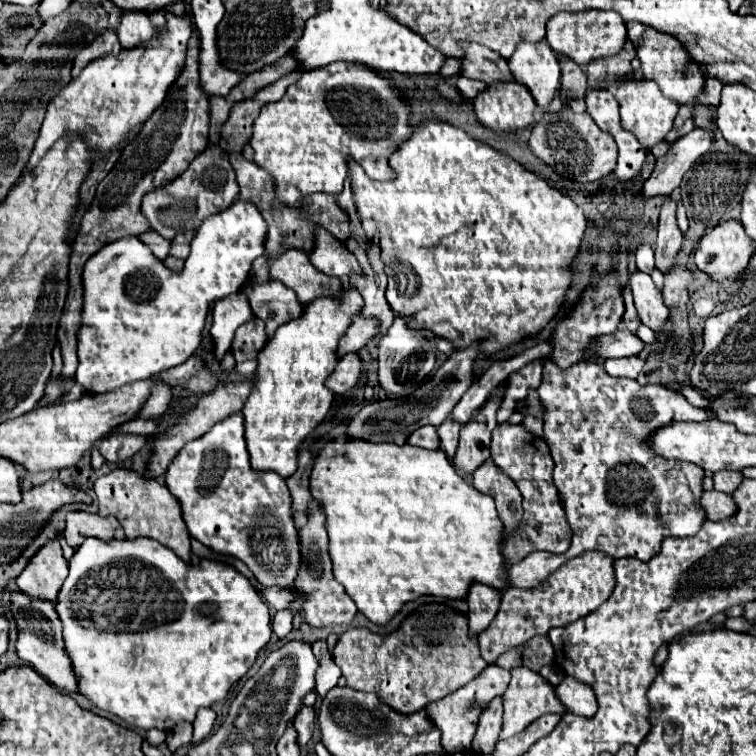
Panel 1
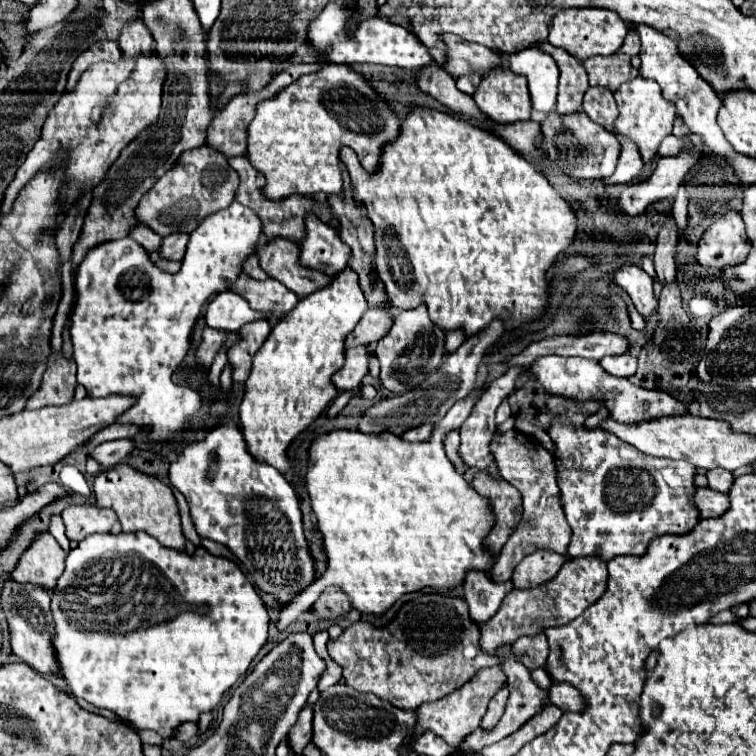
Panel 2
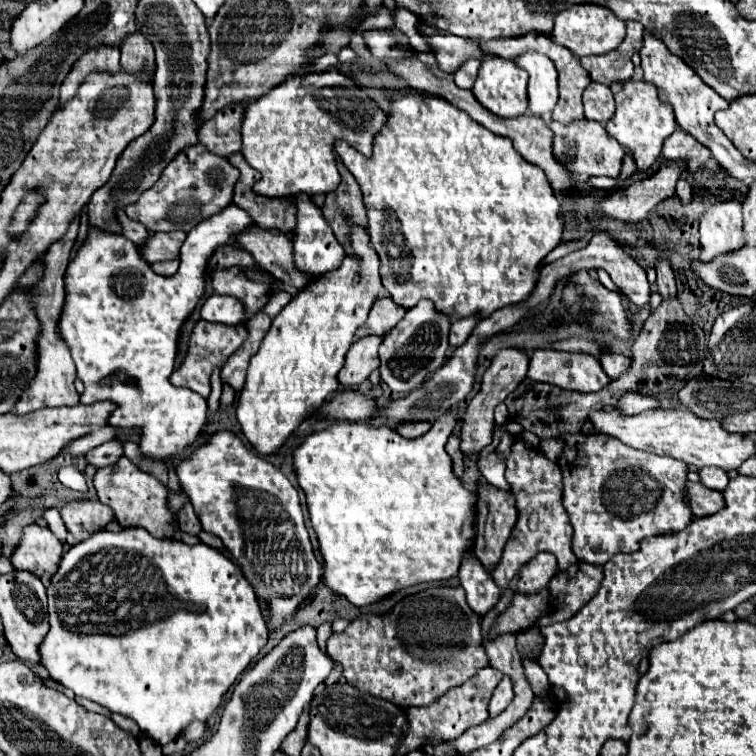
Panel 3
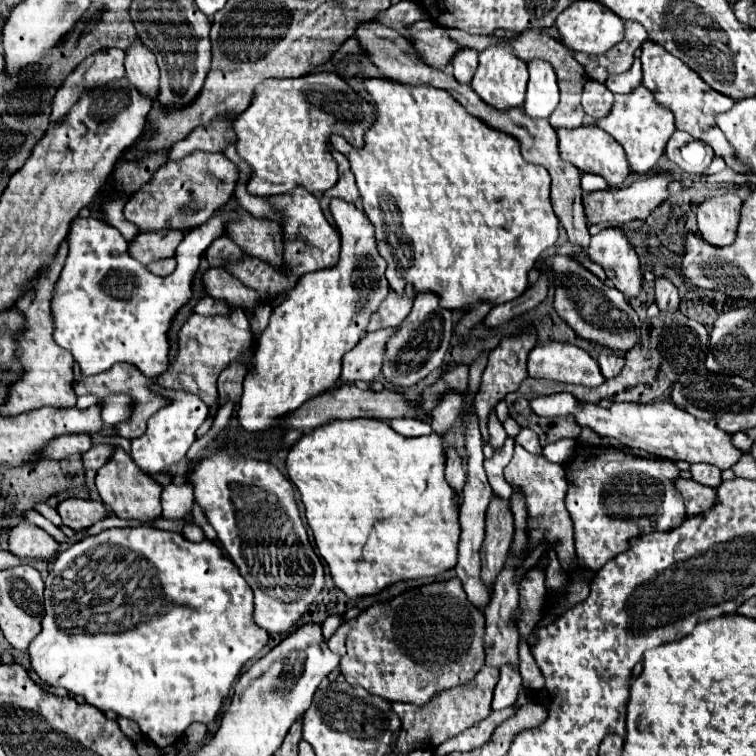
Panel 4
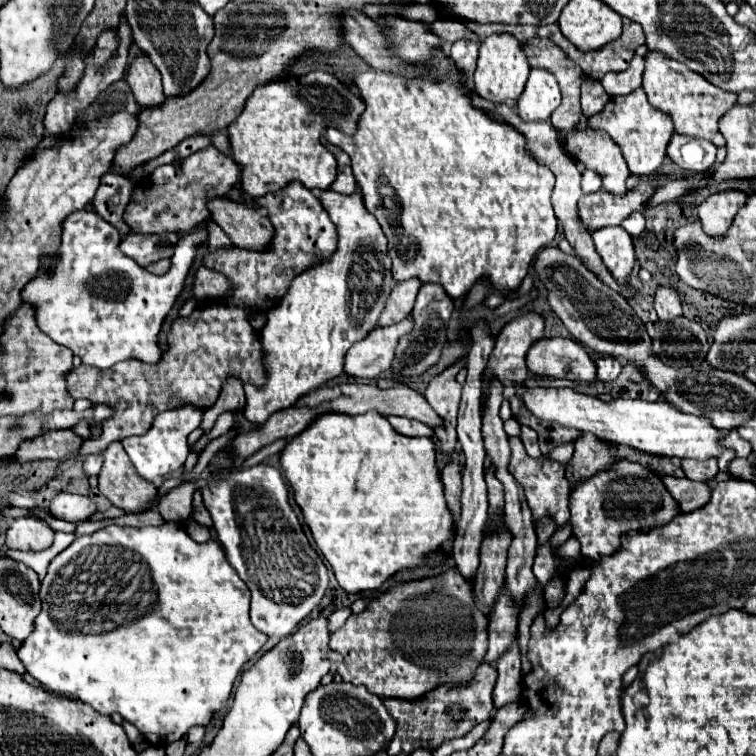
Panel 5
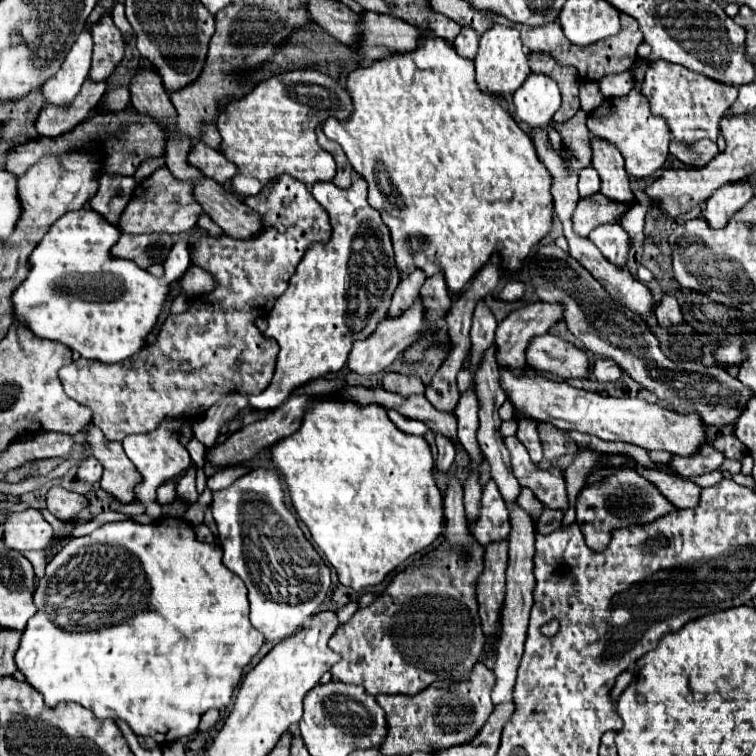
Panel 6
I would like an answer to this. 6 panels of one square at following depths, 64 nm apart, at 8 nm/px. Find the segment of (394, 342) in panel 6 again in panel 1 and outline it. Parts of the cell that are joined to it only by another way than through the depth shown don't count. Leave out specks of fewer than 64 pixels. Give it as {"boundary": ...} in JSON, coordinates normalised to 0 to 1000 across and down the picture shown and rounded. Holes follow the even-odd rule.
{"boundary":[[[458,468],[455,474],[447,476],[444,489],[434,497],[431,511],[444,521],[444,524],[458,524],[468,516],[474,508],[474,495],[479,492],[479,476],[471,468]]]}

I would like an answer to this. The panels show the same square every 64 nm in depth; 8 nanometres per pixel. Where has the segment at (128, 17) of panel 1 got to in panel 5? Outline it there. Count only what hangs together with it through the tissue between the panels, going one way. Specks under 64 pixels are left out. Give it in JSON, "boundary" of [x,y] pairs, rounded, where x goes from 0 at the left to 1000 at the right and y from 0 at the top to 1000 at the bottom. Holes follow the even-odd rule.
{"boundary":[[[180,74],[175,79],[175,85],[169,87],[167,108],[172,111],[183,138],[188,143],[201,143],[220,132],[220,127],[214,124],[212,95],[209,95],[209,90],[204,90],[204,85],[196,74]]]}

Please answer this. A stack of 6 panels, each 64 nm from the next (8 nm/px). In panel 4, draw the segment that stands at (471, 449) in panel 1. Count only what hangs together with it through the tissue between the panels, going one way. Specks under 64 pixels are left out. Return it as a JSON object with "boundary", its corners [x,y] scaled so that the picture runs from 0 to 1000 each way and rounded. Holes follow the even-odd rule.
{"boundary":[[[698,437],[698,442],[685,442],[685,444],[677,444],[677,447],[669,447],[664,450],[664,455],[659,458],[659,463],[651,463],[648,466],[648,474],[646,474],[646,484],[638,495],[638,508],[635,508],[635,516],[630,519],[627,524],[627,532],[624,532],[624,542],[627,548],[632,550],[632,561],[635,561],[635,574],[638,574],[638,585],[646,585],[646,550],[648,545],[653,542],[653,537],[667,529],[669,521],[685,516],[688,505],[698,497],[696,495],[696,476],[698,476],[698,468],[701,463],[709,458],[709,442],[706,437]]]}

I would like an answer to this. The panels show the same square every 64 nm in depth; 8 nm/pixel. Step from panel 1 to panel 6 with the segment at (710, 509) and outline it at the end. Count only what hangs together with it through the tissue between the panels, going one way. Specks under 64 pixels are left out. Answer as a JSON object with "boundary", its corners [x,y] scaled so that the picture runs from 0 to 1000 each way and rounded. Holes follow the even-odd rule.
{"boundary":[[[849,622],[852,632],[857,632],[860,638],[865,638],[870,643],[870,648],[876,648],[876,653],[894,669],[894,672],[915,672],[923,669],[926,664],[926,651],[929,646],[921,643],[915,635],[907,632],[894,632],[886,630],[881,624],[870,624],[870,622]]]}

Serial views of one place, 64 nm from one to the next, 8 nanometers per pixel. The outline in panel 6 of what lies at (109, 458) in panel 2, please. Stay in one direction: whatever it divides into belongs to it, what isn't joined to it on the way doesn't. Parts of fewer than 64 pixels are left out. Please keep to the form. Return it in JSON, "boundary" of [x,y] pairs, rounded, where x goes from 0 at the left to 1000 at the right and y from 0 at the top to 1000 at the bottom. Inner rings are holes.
{"boundary":[[[114,606],[103,619],[103,635],[124,640],[135,630],[135,614],[130,614],[127,606]]]}

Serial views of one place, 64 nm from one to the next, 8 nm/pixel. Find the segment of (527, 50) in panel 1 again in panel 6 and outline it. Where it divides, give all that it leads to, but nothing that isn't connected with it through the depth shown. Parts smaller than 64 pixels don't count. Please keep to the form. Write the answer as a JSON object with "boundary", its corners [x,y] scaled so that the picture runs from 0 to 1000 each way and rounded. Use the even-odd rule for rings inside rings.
{"boundary":[[[701,98],[696,103],[696,108],[690,111],[690,119],[685,119],[685,124],[680,124],[680,138],[683,138],[683,159],[685,161],[690,161],[696,167],[722,167],[741,140],[741,119],[728,101]]]}

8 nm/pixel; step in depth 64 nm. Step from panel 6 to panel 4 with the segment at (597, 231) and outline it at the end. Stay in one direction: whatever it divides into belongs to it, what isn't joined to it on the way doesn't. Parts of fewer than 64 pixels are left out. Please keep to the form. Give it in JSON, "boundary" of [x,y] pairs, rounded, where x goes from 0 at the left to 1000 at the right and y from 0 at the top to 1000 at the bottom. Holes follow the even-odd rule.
{"boundary":[[[804,302],[783,312],[775,341],[799,354],[812,381],[831,394],[844,394],[849,386],[852,360],[831,315],[817,302]]]}

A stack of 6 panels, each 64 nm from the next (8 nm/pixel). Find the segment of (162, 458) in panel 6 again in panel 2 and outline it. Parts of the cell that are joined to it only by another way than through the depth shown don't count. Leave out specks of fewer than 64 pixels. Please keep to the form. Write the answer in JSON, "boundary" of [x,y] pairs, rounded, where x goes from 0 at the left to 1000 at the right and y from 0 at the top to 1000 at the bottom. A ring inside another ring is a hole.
{"boundary":[[[307,267],[299,278],[288,278],[267,291],[267,296],[251,310],[249,331],[241,344],[235,362],[222,362],[198,344],[196,333],[175,315],[161,315],[156,320],[140,320],[130,331],[114,336],[114,347],[103,352],[101,362],[101,386],[103,399],[95,413],[95,452],[98,452],[98,479],[103,484],[103,508],[108,508],[122,526],[140,521],[172,521],[180,526],[169,548],[161,550],[161,558],[177,558],[198,566],[204,582],[220,582],[238,577],[251,566],[251,556],[262,548],[267,529],[262,519],[251,513],[233,511],[228,505],[230,489],[243,479],[251,466],[251,447],[262,421],[267,418],[267,405],[278,392],[302,386],[304,378],[315,370],[320,352],[331,336],[339,333],[341,317],[347,312],[347,291],[336,278]]]}

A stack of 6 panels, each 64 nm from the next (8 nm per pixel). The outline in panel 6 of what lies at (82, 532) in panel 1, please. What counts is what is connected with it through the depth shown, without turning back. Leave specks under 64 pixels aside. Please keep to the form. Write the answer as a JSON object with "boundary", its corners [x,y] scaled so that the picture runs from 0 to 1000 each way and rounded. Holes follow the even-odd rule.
{"boundary":[[[71,643],[63,651],[61,672],[77,685],[77,688],[98,688],[111,672],[116,672],[116,659],[93,648],[85,648],[79,643]]]}

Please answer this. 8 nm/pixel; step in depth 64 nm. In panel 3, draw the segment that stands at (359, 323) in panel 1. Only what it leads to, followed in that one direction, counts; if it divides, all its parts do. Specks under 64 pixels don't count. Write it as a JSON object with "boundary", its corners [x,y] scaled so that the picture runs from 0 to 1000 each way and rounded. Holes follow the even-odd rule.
{"boundary":[[[500,394],[484,421],[484,426],[471,437],[471,447],[481,447],[481,444],[508,444],[516,439],[519,431],[524,431],[524,426],[532,421],[537,410],[529,405],[524,405],[519,399],[519,394]]]}

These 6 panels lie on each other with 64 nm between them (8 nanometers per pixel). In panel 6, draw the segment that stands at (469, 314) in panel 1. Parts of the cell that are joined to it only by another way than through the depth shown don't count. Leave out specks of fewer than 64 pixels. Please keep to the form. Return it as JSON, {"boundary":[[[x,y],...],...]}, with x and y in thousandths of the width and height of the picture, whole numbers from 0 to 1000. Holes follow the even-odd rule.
{"boundary":[[[563,42],[563,50],[558,50],[558,61],[553,61],[553,66],[548,71],[513,74],[503,82],[495,82],[489,90],[474,90],[474,93],[463,95],[458,116],[468,135],[466,156],[458,161],[434,159],[426,172],[437,185],[442,185],[452,193],[468,228],[484,238],[487,270],[503,280],[505,294],[516,304],[516,315],[519,315],[519,325],[521,325],[521,344],[524,344],[524,354],[526,354],[529,365],[540,365],[548,357],[558,357],[563,365],[574,365],[574,362],[585,360],[590,368],[593,384],[608,386],[624,370],[624,365],[635,354],[640,354],[640,349],[648,347],[648,341],[653,336],[661,336],[664,357],[669,357],[672,362],[683,362],[685,357],[690,357],[693,344],[701,339],[706,325],[714,317],[720,317],[730,302],[733,278],[722,275],[722,272],[730,272],[730,257],[728,257],[730,230],[712,212],[701,180],[685,167],[685,161],[677,156],[677,151],[664,140],[664,130],[643,130],[643,124],[638,124],[638,119],[632,119],[632,114],[627,108],[627,82],[616,82],[616,77],[606,77],[606,71],[601,71],[598,61],[593,61],[585,50],[571,48],[571,42]]]}

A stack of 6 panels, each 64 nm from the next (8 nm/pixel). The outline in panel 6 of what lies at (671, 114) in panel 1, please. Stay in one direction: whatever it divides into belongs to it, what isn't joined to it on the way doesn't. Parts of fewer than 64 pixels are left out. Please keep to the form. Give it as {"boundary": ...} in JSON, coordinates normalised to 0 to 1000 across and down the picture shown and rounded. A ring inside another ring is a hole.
{"boundary":[[[839,116],[820,130],[802,130],[802,135],[778,153],[778,172],[786,180],[802,183],[815,190],[828,212],[828,228],[841,235],[854,235],[876,222],[884,209],[884,190],[889,185],[884,164],[860,148],[854,127]]]}

